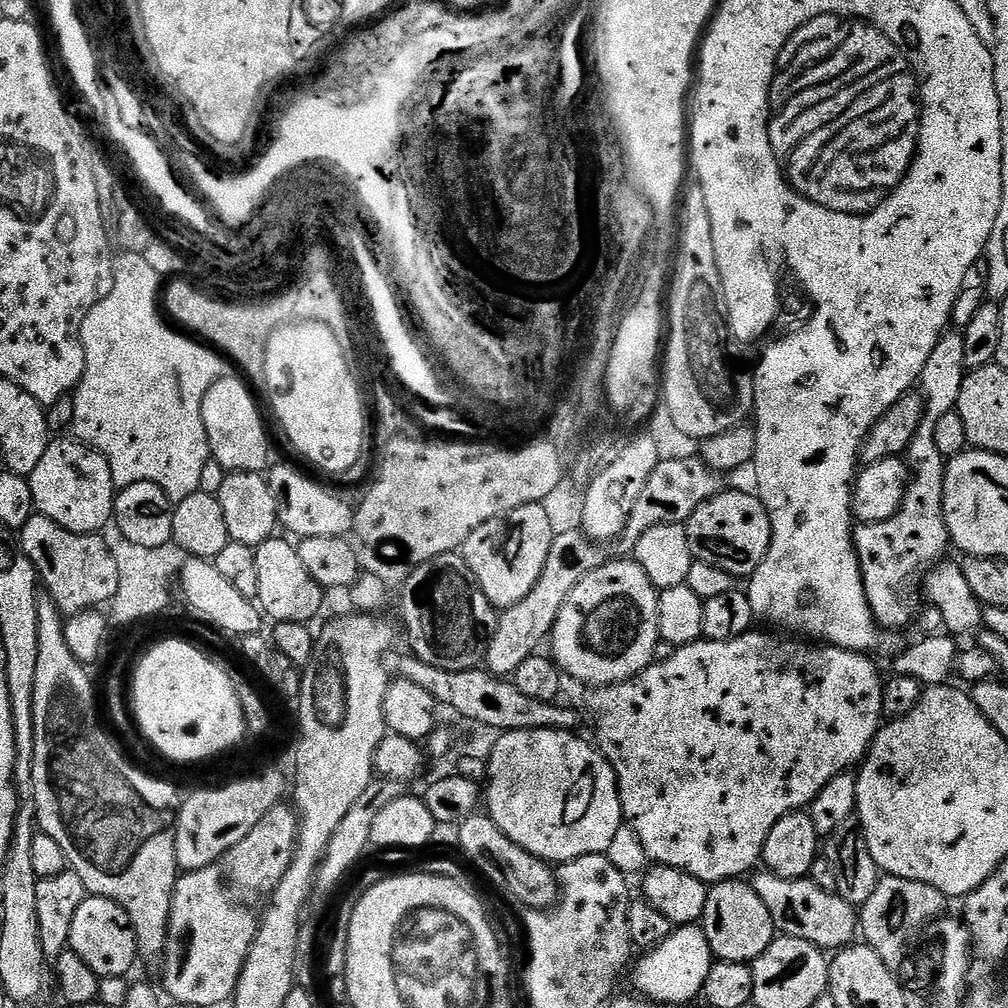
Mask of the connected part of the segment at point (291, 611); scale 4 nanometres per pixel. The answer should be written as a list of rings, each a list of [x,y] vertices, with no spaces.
[[[273,538],[262,542],[256,547],[258,558],[258,594],[256,600],[258,607],[265,617],[276,624],[282,622],[298,622],[308,624],[320,612],[324,604],[325,589],[321,588],[310,573],[302,558],[298,558],[296,544],[291,539],[280,540]]]

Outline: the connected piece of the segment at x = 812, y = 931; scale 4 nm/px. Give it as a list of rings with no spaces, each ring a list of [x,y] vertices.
[[[760,870],[751,877],[750,883],[758,898],[766,902],[766,910],[770,910],[770,918],[774,918],[777,933],[802,938],[821,950],[846,948],[857,939],[858,912],[854,905],[835,892],[827,893],[820,889],[811,878],[787,880]]]

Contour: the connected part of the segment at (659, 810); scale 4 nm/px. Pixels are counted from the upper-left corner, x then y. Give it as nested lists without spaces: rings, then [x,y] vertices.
[[[756,631],[743,632],[738,638],[726,642],[703,638],[695,640],[685,648],[676,649],[674,656],[666,662],[653,662],[646,670],[642,670],[626,682],[595,689],[591,693],[593,696],[588,700],[588,708],[596,719],[595,743],[600,753],[610,762],[616,775],[616,785],[620,791],[620,809],[624,811],[624,820],[627,827],[632,828],[634,834],[638,834],[642,850],[649,861],[661,868],[688,872],[709,886],[720,884],[724,880],[747,877],[761,863],[766,838],[770,838],[774,822],[786,818],[786,814],[791,812],[807,809],[812,799],[822,790],[822,786],[830,782],[830,778],[855,769],[868,755],[868,750],[876,739],[876,733],[880,731],[885,719],[885,681],[880,680],[880,672],[876,669],[875,662],[865,653],[821,646],[816,642],[801,642],[796,638],[779,640],[776,636],[767,636],[764,632]]]

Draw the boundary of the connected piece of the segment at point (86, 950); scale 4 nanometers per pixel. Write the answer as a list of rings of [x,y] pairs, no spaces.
[[[89,896],[82,902],[82,906],[78,906],[78,914],[74,914],[74,923],[70,925],[68,948],[78,954],[78,958],[82,958],[82,962],[86,962],[86,966],[90,966],[90,970],[94,970],[94,974],[101,978],[127,977],[132,963],[138,960],[136,935],[126,910],[122,910],[122,906],[110,898],[101,896]]]

